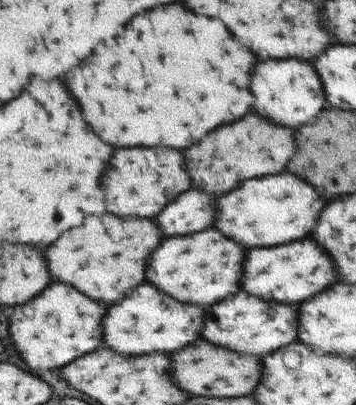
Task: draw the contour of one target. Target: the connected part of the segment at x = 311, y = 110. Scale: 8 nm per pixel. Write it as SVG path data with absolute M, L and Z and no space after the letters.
M279 59L279 61L259 63L257 71L253 71L253 85L251 87L253 87L251 91L255 95L253 111L269 117L275 123L287 125L287 127L300 127L330 109L319 73L307 61Z

